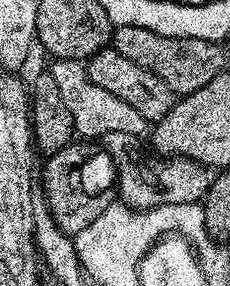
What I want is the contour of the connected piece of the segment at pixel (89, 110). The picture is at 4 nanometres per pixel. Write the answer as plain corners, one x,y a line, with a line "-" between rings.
54,60
48,68
52,74
52,79
56,81
56,86
60,90
60,98
64,98
64,106
68,106
68,114
72,114
72,122
74,123
75,133
82,138
100,138
104,134
132,134
141,137
142,131
147,131
148,122
140,114
140,110
128,106
128,102
123,102
120,98
116,98
116,94
104,90
101,86
96,86
92,82
92,78
88,78
86,73
86,65
80,60

